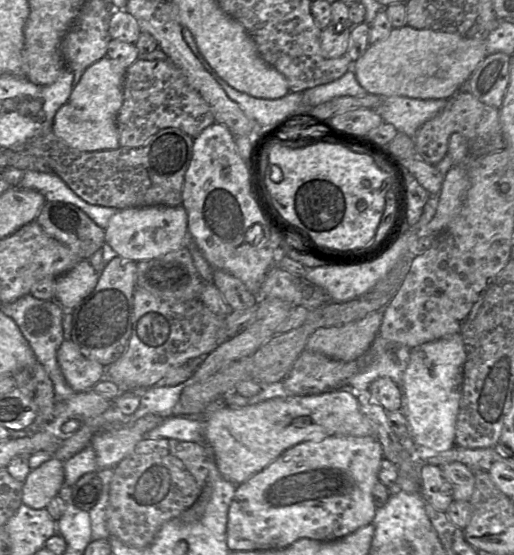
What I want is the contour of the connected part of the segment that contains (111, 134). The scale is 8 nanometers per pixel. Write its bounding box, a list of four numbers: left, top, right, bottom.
[51,57,127,152]

